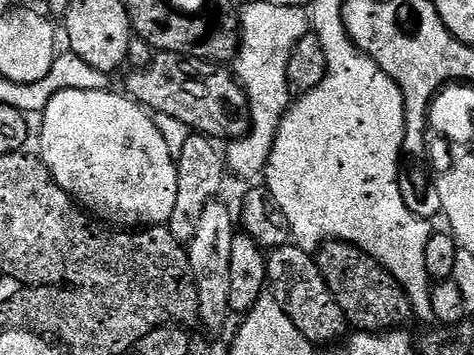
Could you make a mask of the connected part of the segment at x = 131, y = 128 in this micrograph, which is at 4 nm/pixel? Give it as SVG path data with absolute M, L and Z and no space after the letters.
M64 90L56 93L48 102L45 112L41 113L42 120L42 152L40 159L46 163L52 178L61 186L74 201L87 213L93 214L99 221L110 226L125 226L134 230L139 226L166 226L172 218L172 210L176 210L176 182L178 181L178 166L176 157L168 150L168 142L164 142L164 134L156 130L154 116L141 104L135 104L129 95L117 96L114 90L104 92L89 92L88 90Z

